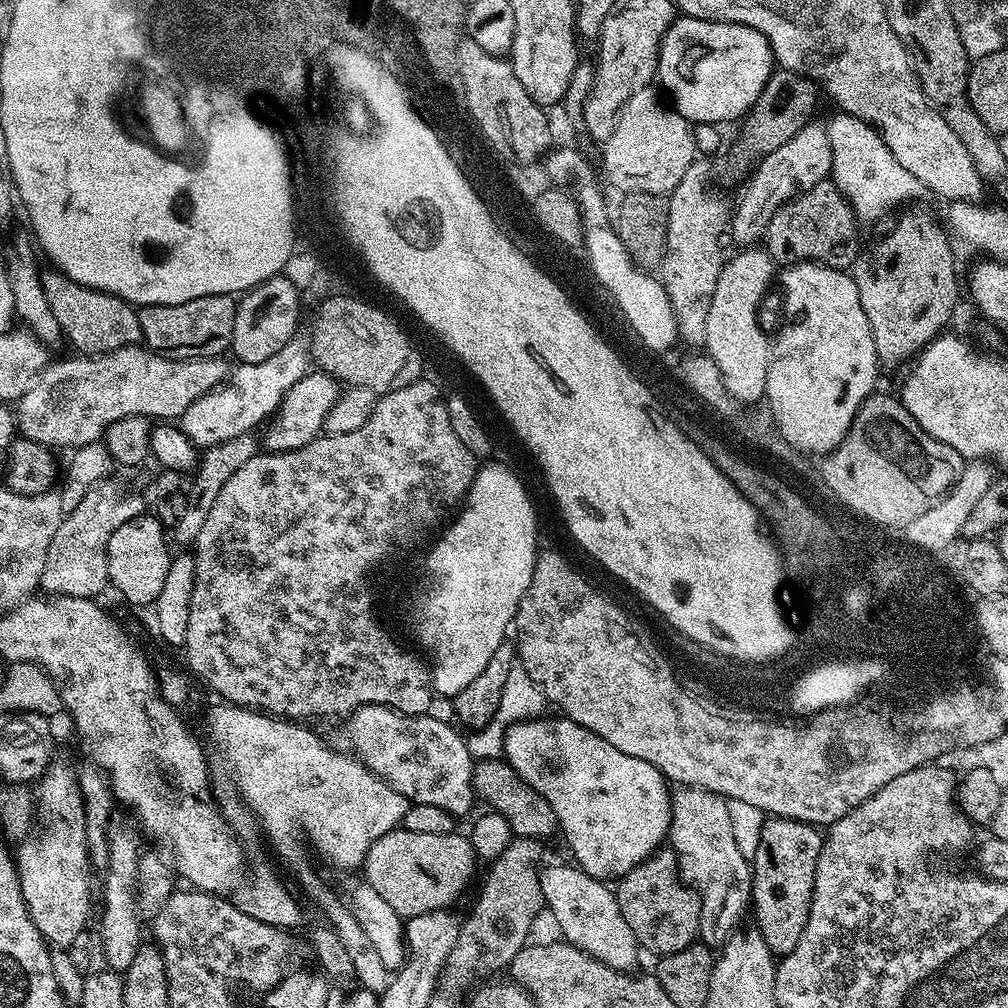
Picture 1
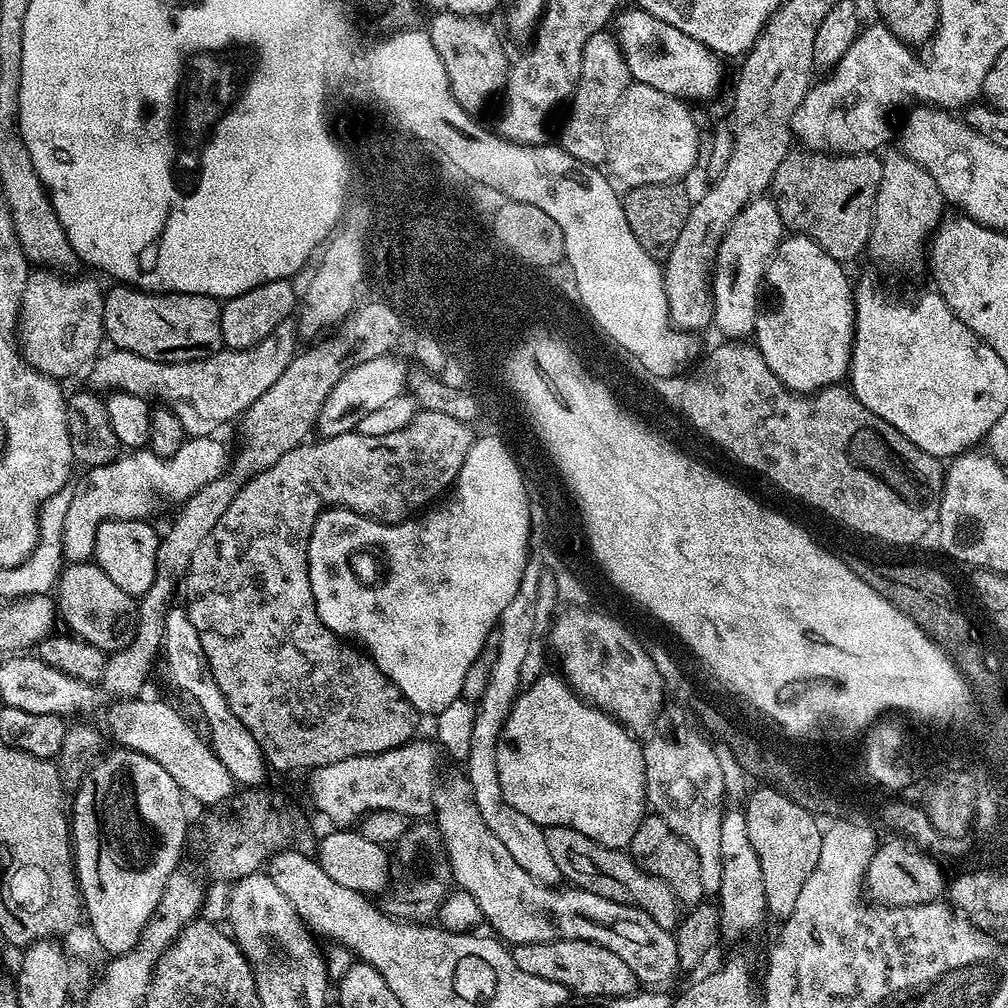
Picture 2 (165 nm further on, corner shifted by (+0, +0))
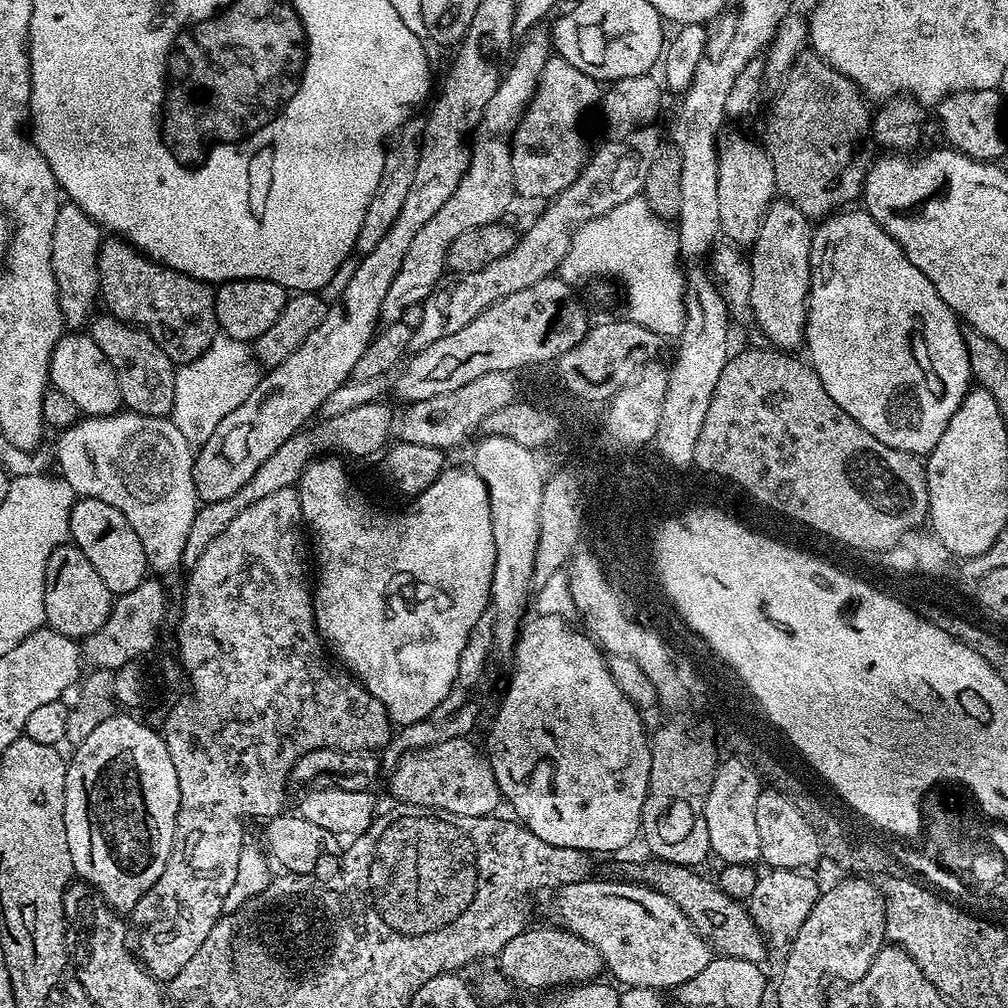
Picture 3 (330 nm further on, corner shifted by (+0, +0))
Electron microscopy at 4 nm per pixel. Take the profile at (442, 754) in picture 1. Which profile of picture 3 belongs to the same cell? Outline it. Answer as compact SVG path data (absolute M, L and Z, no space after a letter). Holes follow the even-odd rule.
M589 878L579 880L555 889L552 900L551 923L558 928L578 934L578 938L586 938L590 946L598 950L604 959L604 967L617 985L629 988L644 987L655 990L675 990L682 982L690 982L694 974L700 973L710 963L714 955L708 943L704 941L690 926L686 914L666 898L666 894L655 892L639 882L619 884L616 880L595 880Z

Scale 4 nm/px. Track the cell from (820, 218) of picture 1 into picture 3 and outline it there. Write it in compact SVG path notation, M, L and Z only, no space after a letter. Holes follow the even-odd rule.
M805 50L801 52L799 58L792 63L791 70L786 74L784 85L780 88L780 93L772 100L772 105L768 108L768 121L764 124L764 137L762 137L762 143L765 148L768 149L768 157L772 159L772 165L774 166L774 182L776 183L776 191L783 199L788 200L798 210L802 210L802 214L807 216L809 221L819 222L826 216L831 216L833 212L838 212L847 209L849 206L861 199L864 191L864 179L868 173L868 165L870 163L869 157L864 157L864 151L867 150L868 144L872 140L872 118L873 113L868 112L870 107L869 101L866 99L863 92L856 87L856 84L850 78L846 78L842 74L838 74L838 70L834 70L830 65L822 59L822 57L816 55L811 50Z

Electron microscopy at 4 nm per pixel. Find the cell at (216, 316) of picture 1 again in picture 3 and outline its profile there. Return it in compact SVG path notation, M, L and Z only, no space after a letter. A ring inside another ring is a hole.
M115 234L101 239L98 250L98 278L100 279L99 299L108 307L105 309L122 322L134 324L146 334L150 334L150 338L154 338L154 342L158 342L158 346L166 350L168 357L177 366L198 359L218 335L214 314L216 294L213 285L198 278L190 278L178 270L148 259L143 252L139 252L135 246Z

